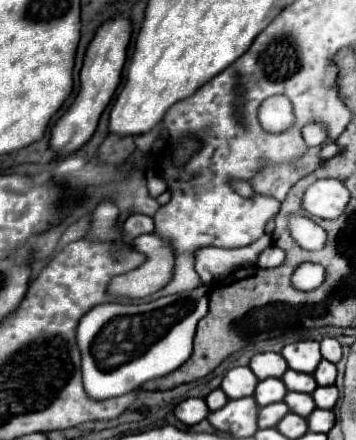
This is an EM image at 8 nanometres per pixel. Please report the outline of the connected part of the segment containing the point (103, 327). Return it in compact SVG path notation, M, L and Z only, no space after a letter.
M208 288L158 298L142 304L106 302L94 306L78 324L76 342L82 354L84 390L94 400L122 396L152 378L182 366L192 354L196 324L208 312Z

